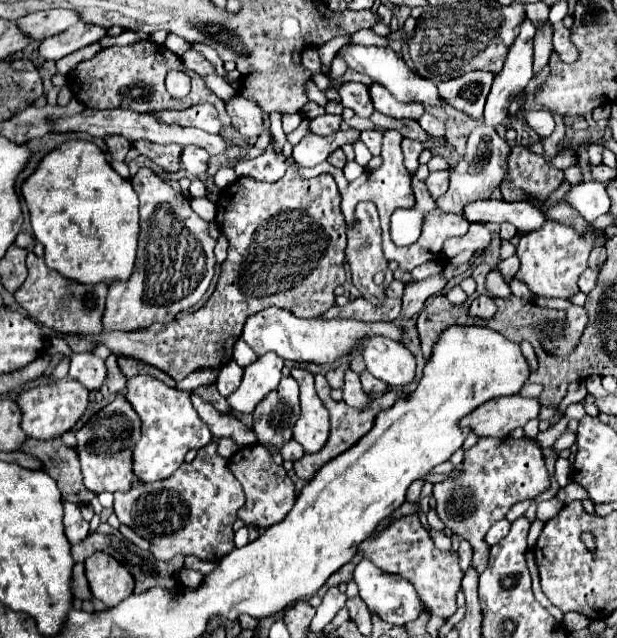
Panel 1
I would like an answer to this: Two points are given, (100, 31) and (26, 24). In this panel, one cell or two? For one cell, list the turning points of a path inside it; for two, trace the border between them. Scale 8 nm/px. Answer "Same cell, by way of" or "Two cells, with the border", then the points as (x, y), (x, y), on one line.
Two cells, with the border (40, 43), (46, 38), (51, 38), (56, 34), (60, 34), (60, 32), (64, 32), (64, 30), (73, 26), (73, 23), (80, 21)

